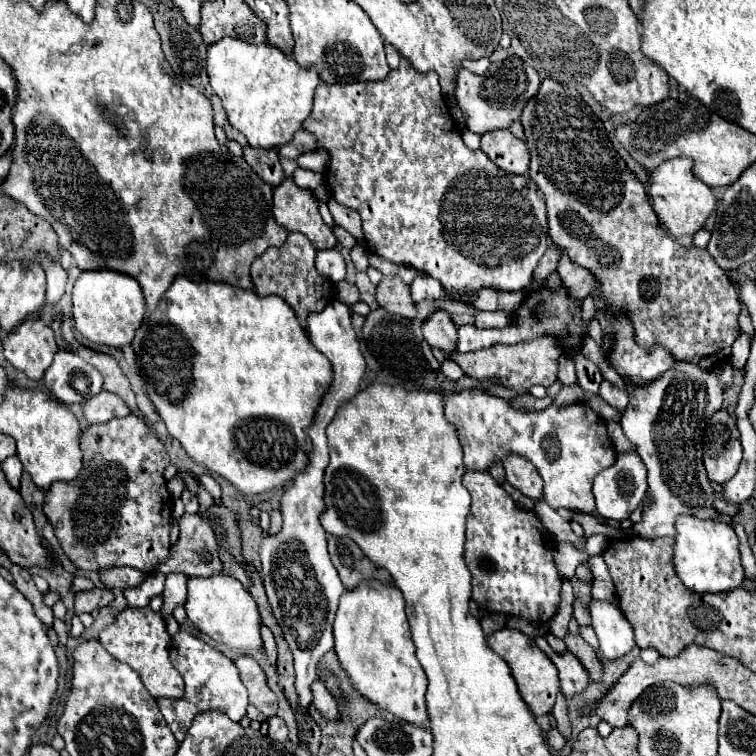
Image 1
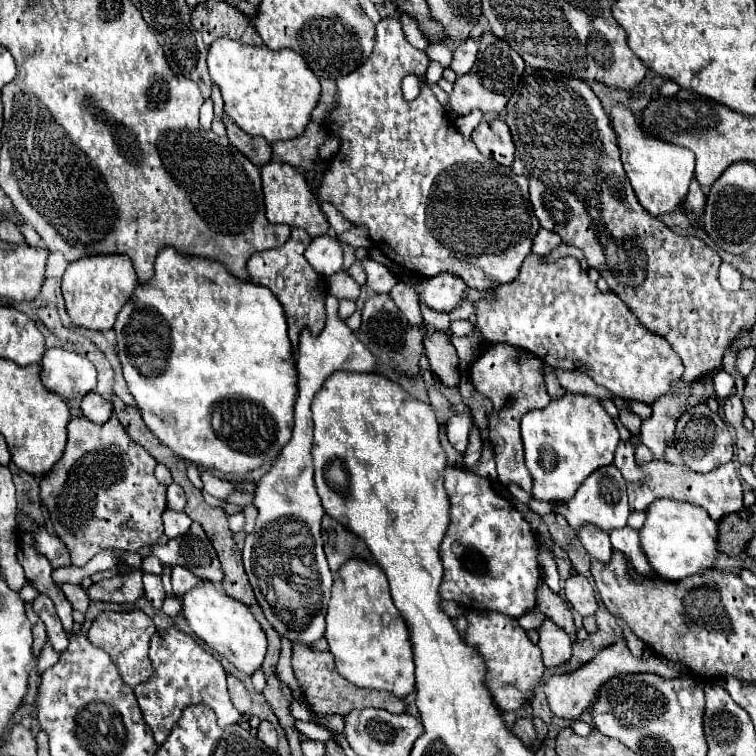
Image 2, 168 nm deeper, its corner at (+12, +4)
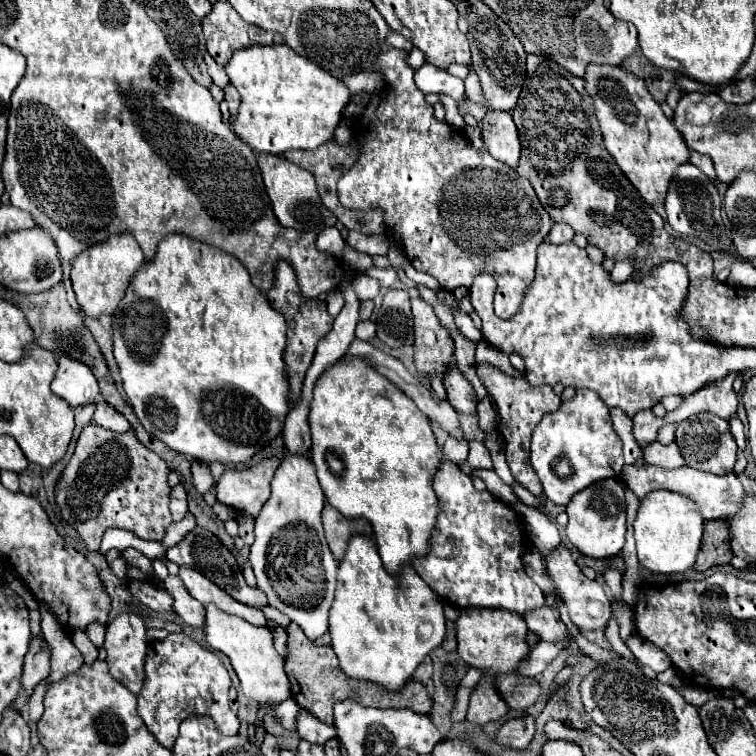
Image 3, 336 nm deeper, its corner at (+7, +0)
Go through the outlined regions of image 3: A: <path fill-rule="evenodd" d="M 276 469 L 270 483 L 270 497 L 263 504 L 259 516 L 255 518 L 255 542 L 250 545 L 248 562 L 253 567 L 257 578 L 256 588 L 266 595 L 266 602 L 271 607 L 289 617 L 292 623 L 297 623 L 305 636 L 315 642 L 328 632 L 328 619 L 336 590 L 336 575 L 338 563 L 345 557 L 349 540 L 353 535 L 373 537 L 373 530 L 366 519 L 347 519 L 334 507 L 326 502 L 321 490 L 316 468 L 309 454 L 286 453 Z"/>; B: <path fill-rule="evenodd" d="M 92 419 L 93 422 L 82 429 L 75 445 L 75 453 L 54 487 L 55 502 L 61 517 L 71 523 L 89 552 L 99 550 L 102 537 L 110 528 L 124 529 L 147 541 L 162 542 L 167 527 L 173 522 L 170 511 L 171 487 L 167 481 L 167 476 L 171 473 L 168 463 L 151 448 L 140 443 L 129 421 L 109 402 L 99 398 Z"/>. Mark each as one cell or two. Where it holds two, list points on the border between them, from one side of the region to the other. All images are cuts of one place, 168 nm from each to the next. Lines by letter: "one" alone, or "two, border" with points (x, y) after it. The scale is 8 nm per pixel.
A: two, border (326, 502), (321, 512), (321, 522), (327, 546), (337, 563)
B: two, border (93, 422), (115, 431), (124, 431), (132, 428)

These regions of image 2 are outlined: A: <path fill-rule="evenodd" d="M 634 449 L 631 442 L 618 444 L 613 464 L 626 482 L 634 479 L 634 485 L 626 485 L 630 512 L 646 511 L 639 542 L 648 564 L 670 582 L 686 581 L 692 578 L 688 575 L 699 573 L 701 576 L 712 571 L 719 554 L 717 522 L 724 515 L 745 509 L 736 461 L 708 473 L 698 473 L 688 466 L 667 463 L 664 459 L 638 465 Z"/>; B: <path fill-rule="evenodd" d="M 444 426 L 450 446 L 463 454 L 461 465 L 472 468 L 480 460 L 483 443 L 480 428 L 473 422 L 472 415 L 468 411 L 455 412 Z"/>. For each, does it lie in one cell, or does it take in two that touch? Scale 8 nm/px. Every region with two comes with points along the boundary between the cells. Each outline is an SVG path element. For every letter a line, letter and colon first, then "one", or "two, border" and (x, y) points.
A: two, border (645, 510), (656, 497), (668, 496), (698, 504), (716, 522)
B: two, border (474, 423), (470, 427), (468, 443), (465, 451), (462, 453)

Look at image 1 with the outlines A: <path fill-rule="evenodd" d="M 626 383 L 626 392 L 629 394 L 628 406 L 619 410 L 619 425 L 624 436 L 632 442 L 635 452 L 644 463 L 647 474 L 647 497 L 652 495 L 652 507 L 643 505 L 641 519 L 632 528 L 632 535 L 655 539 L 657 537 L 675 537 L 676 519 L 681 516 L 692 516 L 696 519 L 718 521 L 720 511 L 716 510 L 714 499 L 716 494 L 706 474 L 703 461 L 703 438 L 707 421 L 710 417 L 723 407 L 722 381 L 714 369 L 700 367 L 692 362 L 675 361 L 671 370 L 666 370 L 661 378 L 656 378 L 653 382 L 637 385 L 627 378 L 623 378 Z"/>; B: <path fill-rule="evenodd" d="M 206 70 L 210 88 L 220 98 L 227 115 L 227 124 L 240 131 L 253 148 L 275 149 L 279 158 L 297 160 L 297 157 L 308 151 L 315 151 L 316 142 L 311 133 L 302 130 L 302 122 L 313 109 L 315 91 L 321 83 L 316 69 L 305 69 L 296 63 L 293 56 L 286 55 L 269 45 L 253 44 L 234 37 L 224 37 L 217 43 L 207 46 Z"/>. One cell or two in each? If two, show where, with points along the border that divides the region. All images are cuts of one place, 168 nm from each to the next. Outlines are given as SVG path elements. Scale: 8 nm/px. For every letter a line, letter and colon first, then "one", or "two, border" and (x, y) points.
A: one
B: two, border (301, 129), (289, 140), (277, 149)

